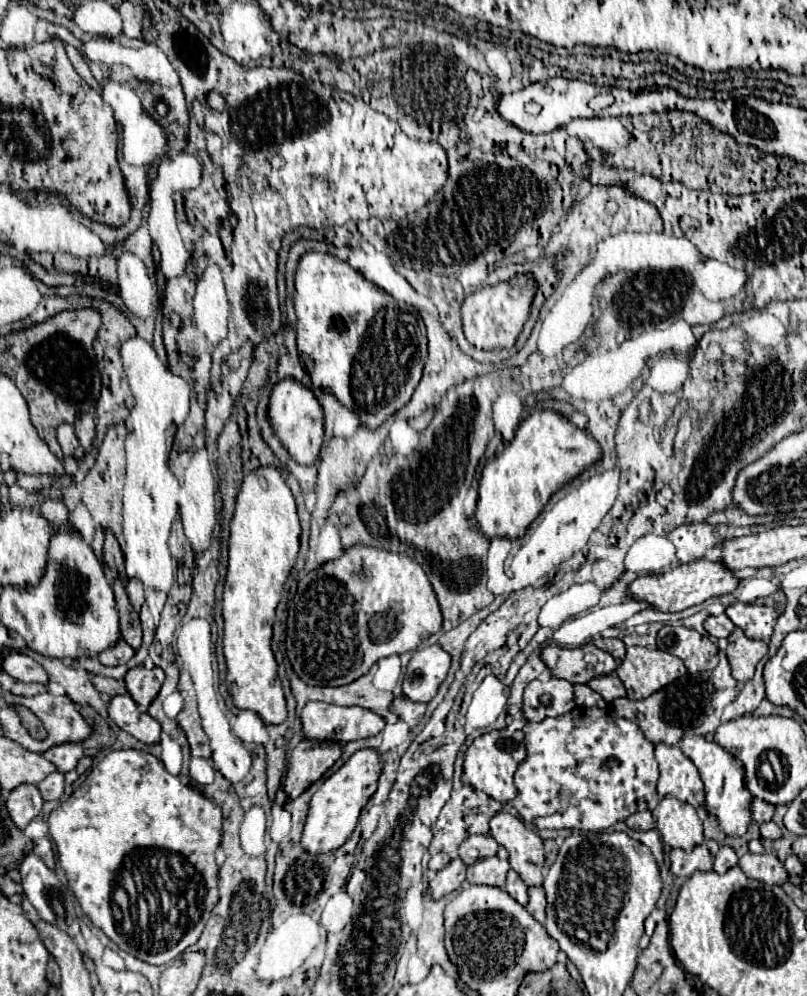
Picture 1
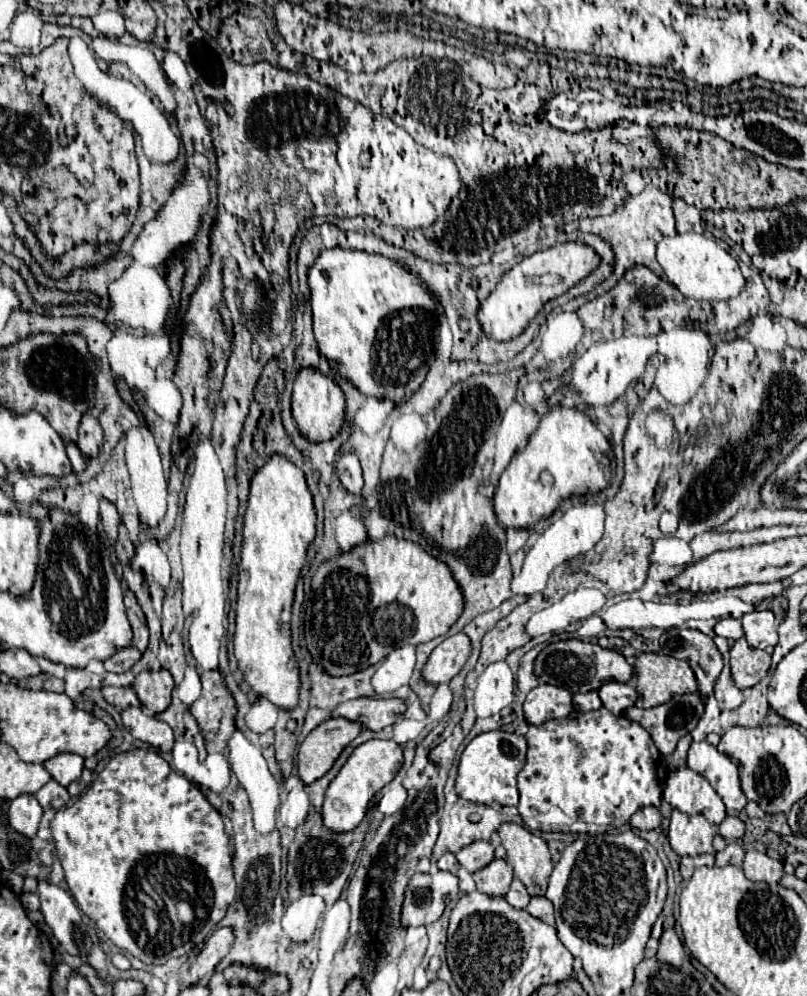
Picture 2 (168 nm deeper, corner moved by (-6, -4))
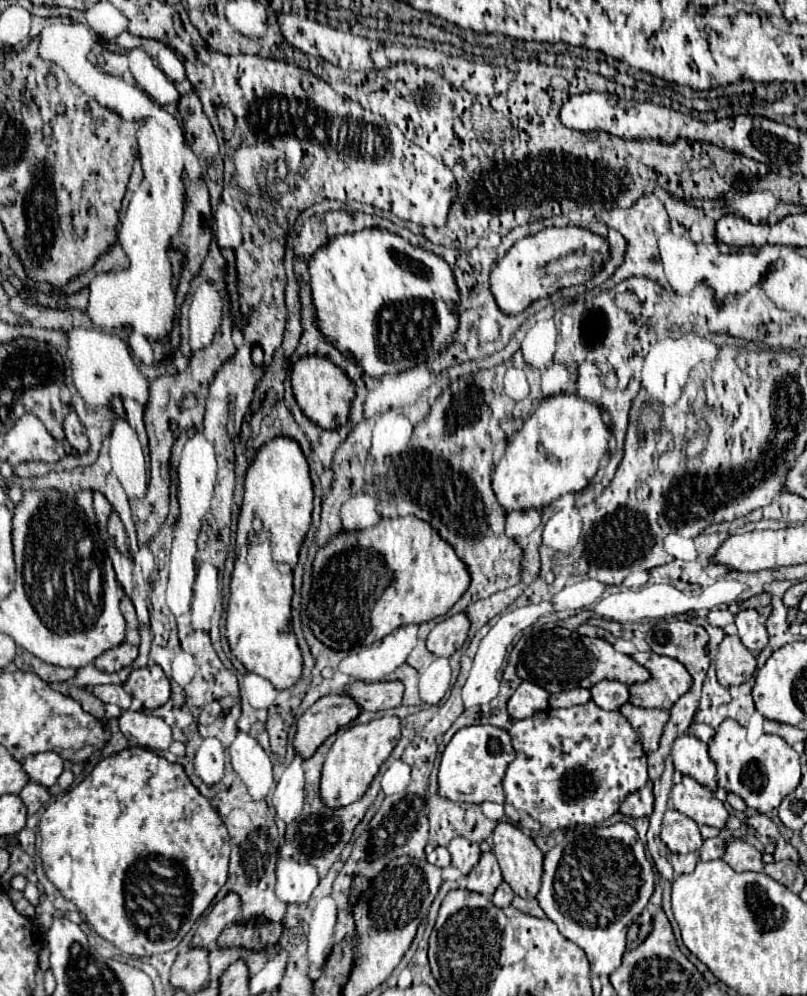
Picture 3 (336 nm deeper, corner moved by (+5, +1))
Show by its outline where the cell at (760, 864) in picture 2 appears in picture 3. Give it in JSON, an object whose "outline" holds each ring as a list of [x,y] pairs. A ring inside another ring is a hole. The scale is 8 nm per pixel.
{"outline":[[[733,839],[727,843],[723,861],[735,871],[757,871],[759,873],[763,871],[763,865],[765,865],[761,859],[761,853],[753,845],[741,839]]]}

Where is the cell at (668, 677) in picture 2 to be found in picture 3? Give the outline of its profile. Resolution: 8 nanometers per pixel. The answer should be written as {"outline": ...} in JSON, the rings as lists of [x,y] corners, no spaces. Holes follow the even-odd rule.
{"outline":[[[635,653],[633,659],[651,673],[649,681],[629,687],[629,701],[633,705],[669,711],[675,701],[691,689],[693,679],[677,659],[657,653]]]}

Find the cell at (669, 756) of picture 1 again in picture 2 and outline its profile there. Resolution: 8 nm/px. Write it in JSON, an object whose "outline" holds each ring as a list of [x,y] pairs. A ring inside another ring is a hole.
{"outline":[[[688,766],[668,772],[664,800],[686,814],[702,814],[708,822],[720,824],[726,818],[726,806],[708,784],[708,780]]]}

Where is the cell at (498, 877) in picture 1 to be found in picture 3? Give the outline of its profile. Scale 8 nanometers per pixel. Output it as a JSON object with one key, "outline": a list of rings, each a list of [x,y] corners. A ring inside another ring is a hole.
{"outline":[[[483,853],[479,863],[473,867],[473,871],[467,875],[467,889],[481,893],[485,897],[493,897],[497,885],[503,881],[499,863],[493,853]]]}

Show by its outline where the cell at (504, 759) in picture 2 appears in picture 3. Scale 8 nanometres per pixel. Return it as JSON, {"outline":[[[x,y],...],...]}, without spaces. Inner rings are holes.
{"outline":[[[471,725],[459,729],[443,751],[439,765],[439,795],[457,803],[503,803],[503,777],[507,765],[515,759],[511,735],[493,725]]]}

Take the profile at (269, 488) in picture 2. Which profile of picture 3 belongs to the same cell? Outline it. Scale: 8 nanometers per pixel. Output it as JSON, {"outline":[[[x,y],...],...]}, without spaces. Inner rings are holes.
{"outline":[[[287,437],[271,439],[259,449],[245,477],[225,635],[245,669],[269,679],[277,689],[289,689],[303,669],[303,655],[289,621],[293,569],[311,527],[311,511],[313,483],[299,443]]]}

